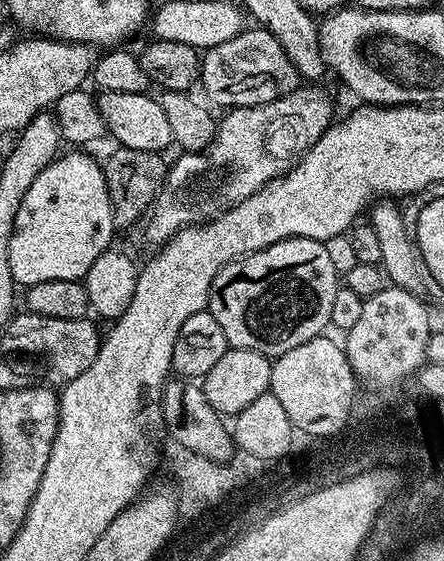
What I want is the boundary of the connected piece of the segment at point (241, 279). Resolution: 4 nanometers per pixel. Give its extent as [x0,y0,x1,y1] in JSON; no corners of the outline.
[207,239,339,357]

